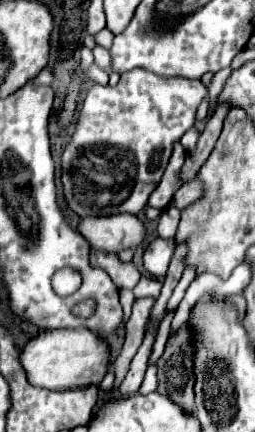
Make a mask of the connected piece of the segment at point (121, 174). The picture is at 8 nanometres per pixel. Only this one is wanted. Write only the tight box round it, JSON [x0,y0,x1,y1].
[63,70,207,216]

